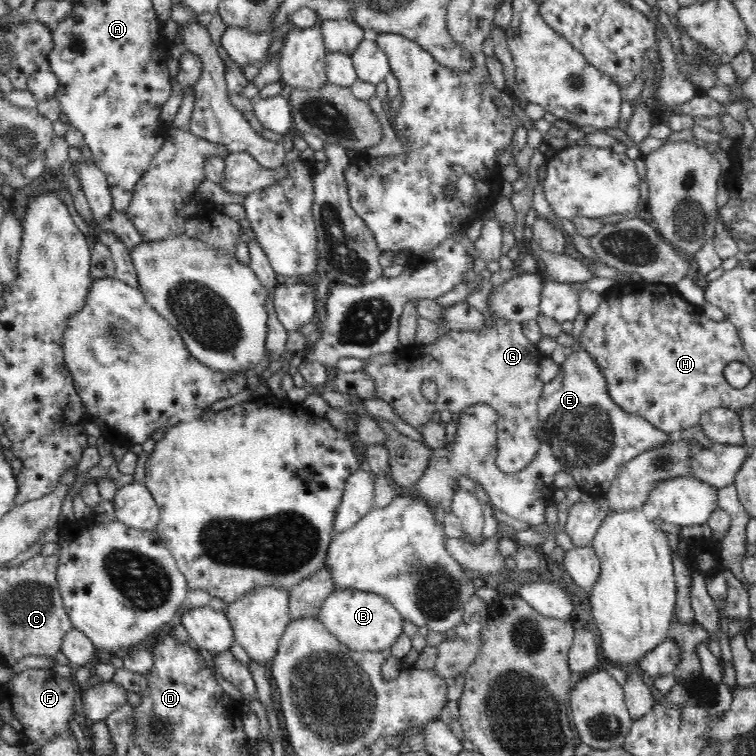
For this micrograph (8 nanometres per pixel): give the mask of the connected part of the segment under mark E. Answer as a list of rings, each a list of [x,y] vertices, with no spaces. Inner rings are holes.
[[[586,349],[574,350],[565,362],[560,366],[556,376],[547,383],[543,383],[543,392],[540,396],[535,423],[535,436],[538,446],[535,448],[534,457],[520,471],[506,472],[498,467],[497,447],[497,410],[486,403],[478,403],[466,408],[460,415],[457,424],[457,436],[447,448],[435,449],[434,460],[420,481],[418,495],[425,496],[434,504],[434,508],[443,506],[447,512],[453,494],[452,486],[456,485],[458,476],[467,476],[479,481],[486,493],[492,499],[494,507],[503,511],[516,520],[527,524],[530,529],[542,526],[545,523],[547,505],[559,497],[555,490],[554,481],[560,472],[564,472],[582,488],[588,485],[597,485],[606,495],[609,492],[611,482],[617,474],[622,463],[629,462],[634,455],[640,454],[647,447],[655,443],[666,442],[668,433],[654,426],[641,416],[626,412],[618,406],[610,396],[608,383],[603,370]]]

